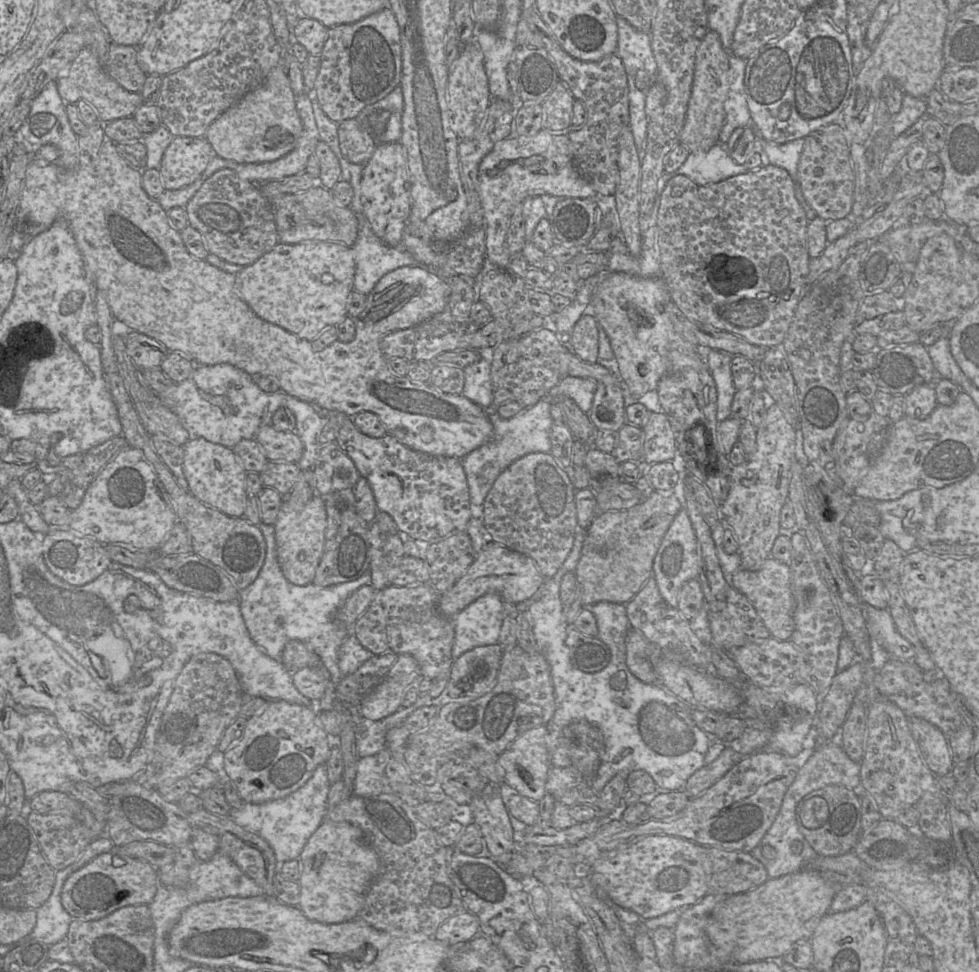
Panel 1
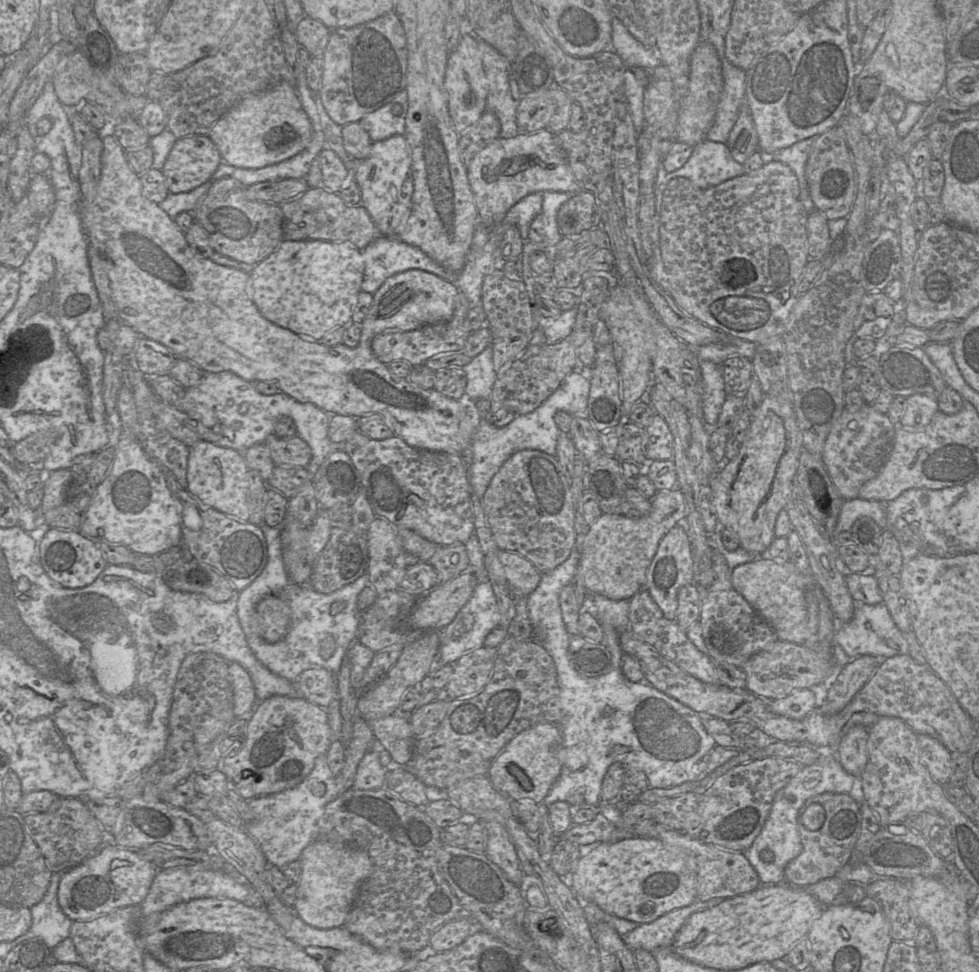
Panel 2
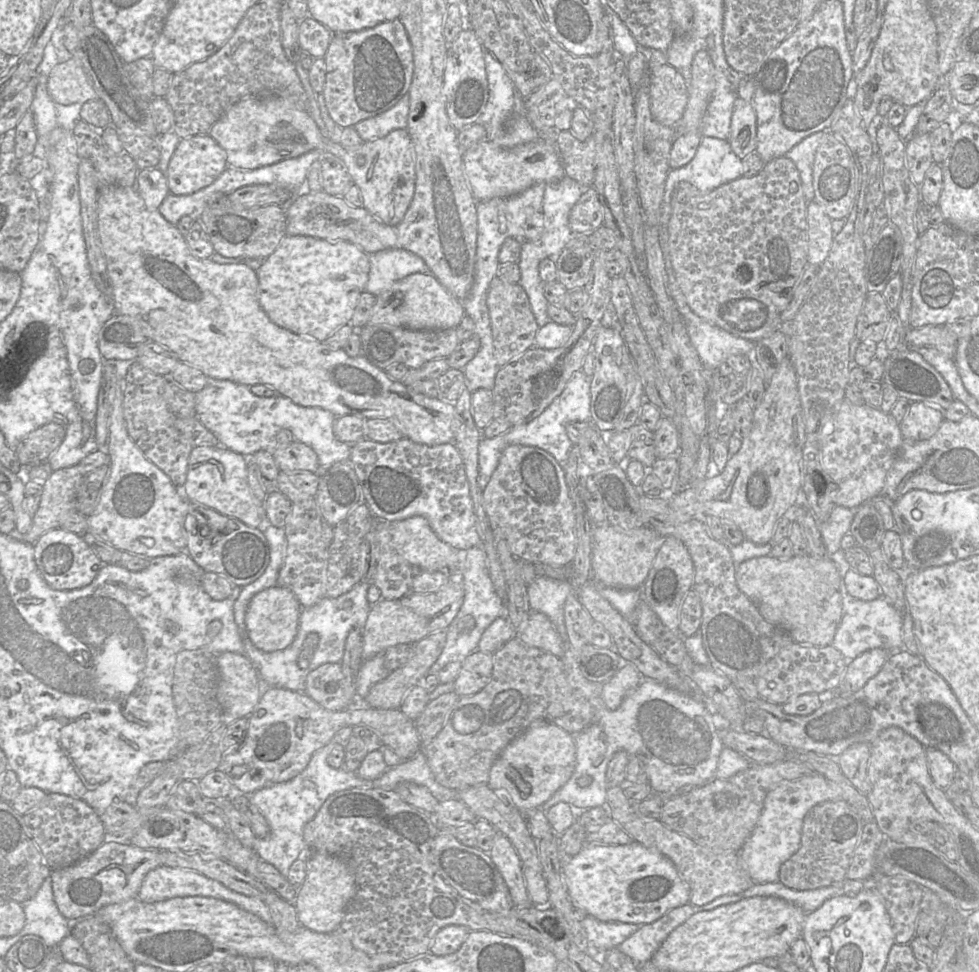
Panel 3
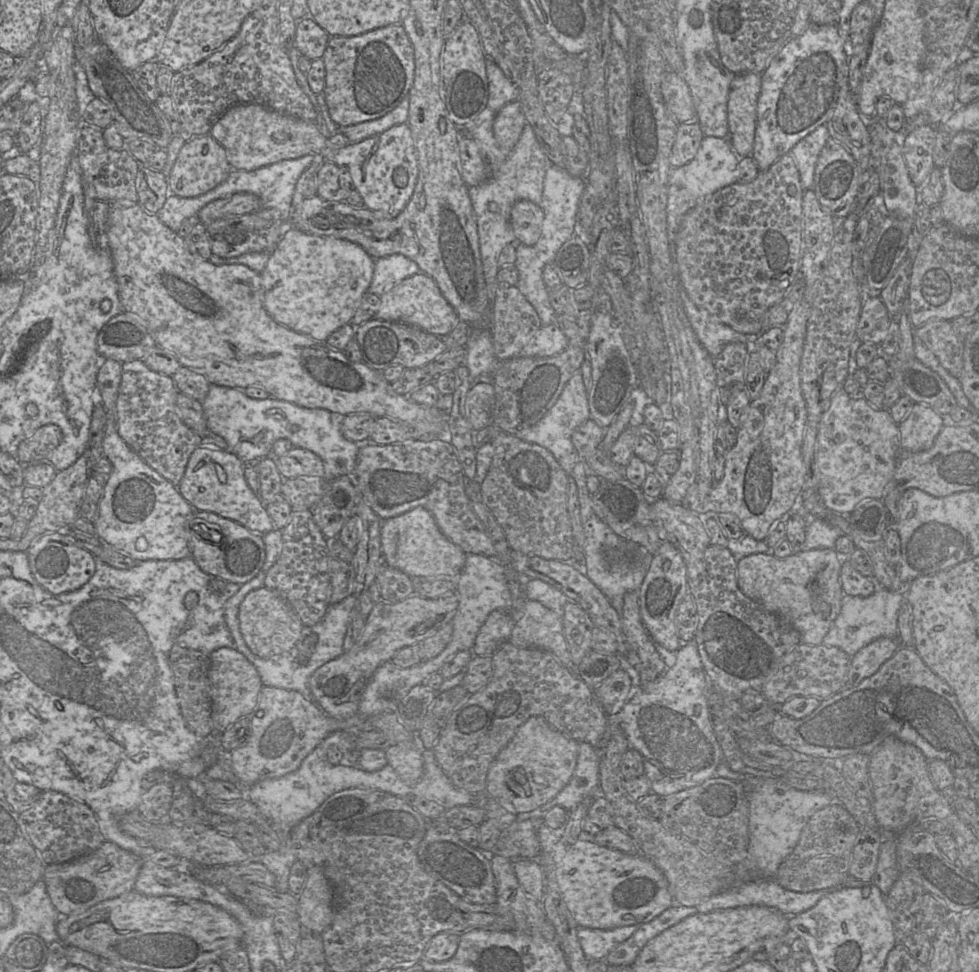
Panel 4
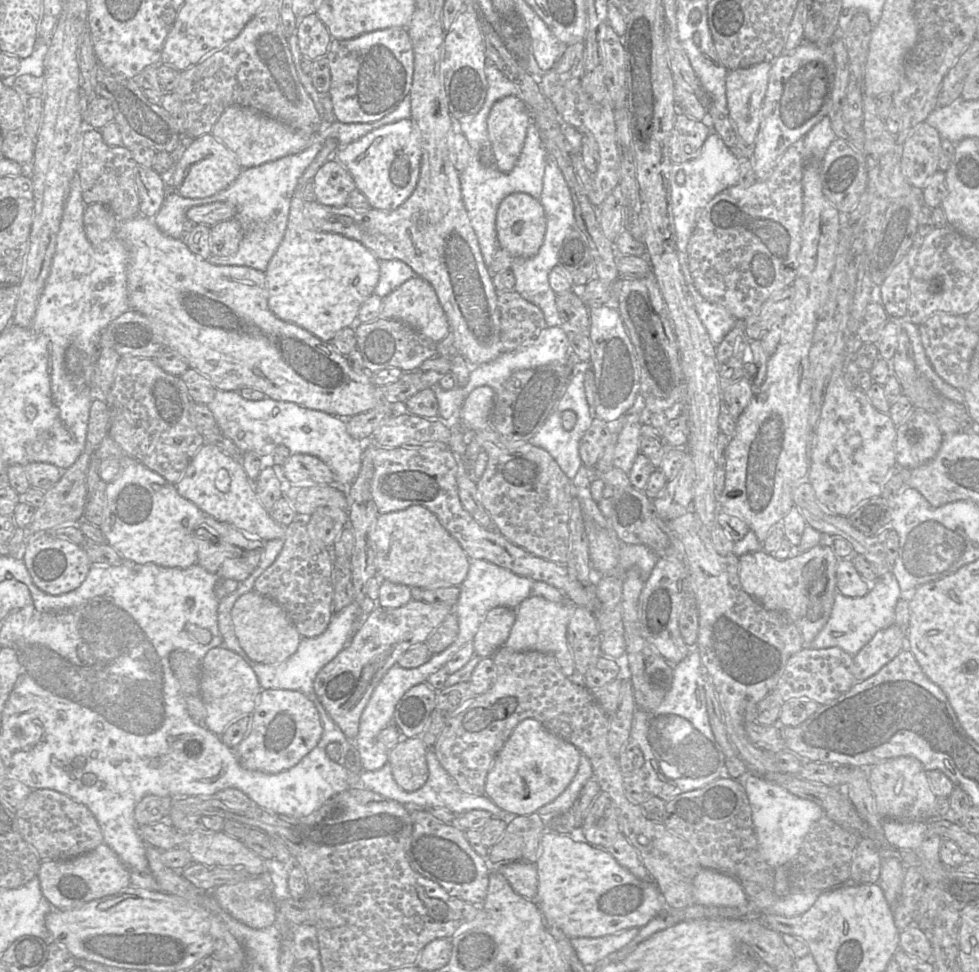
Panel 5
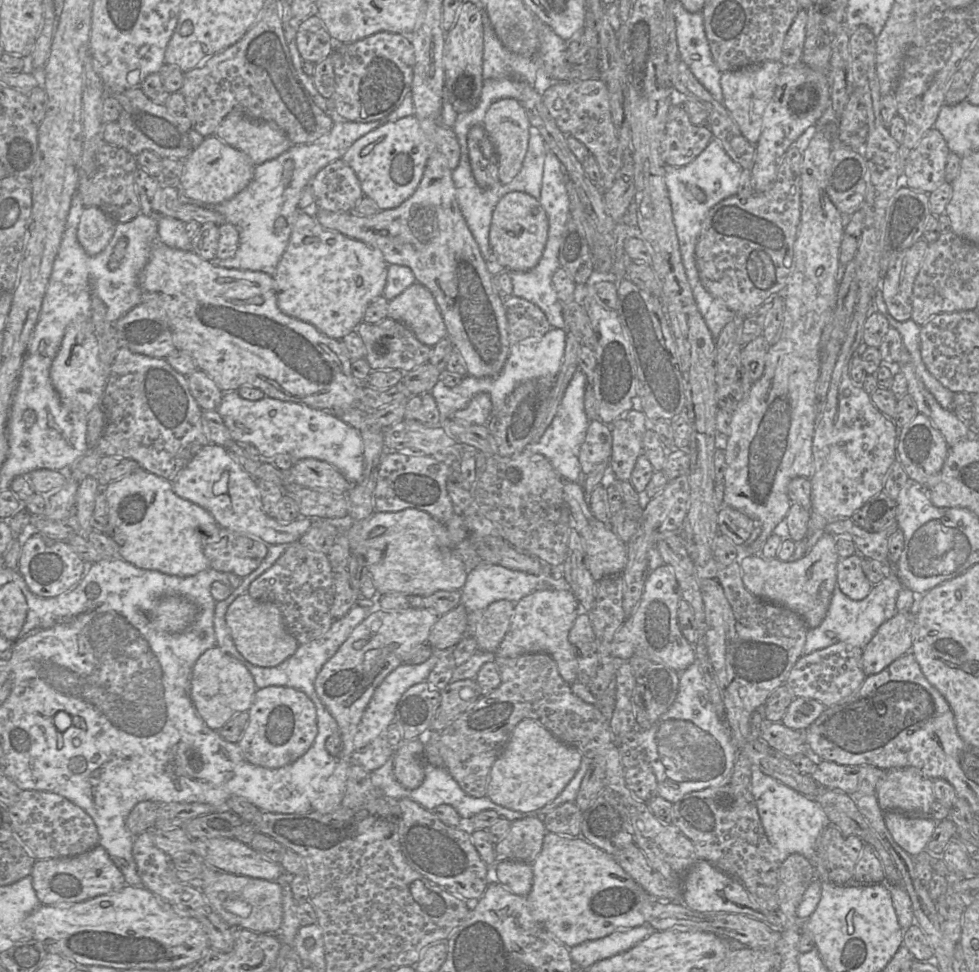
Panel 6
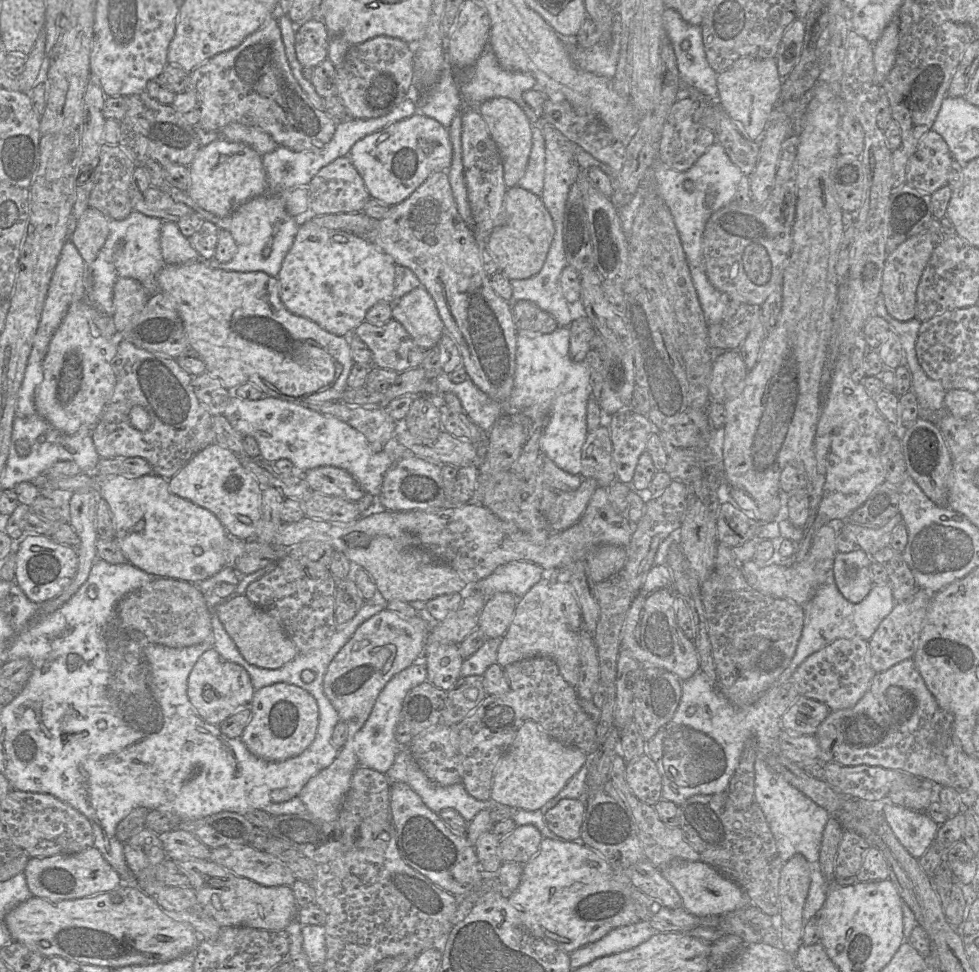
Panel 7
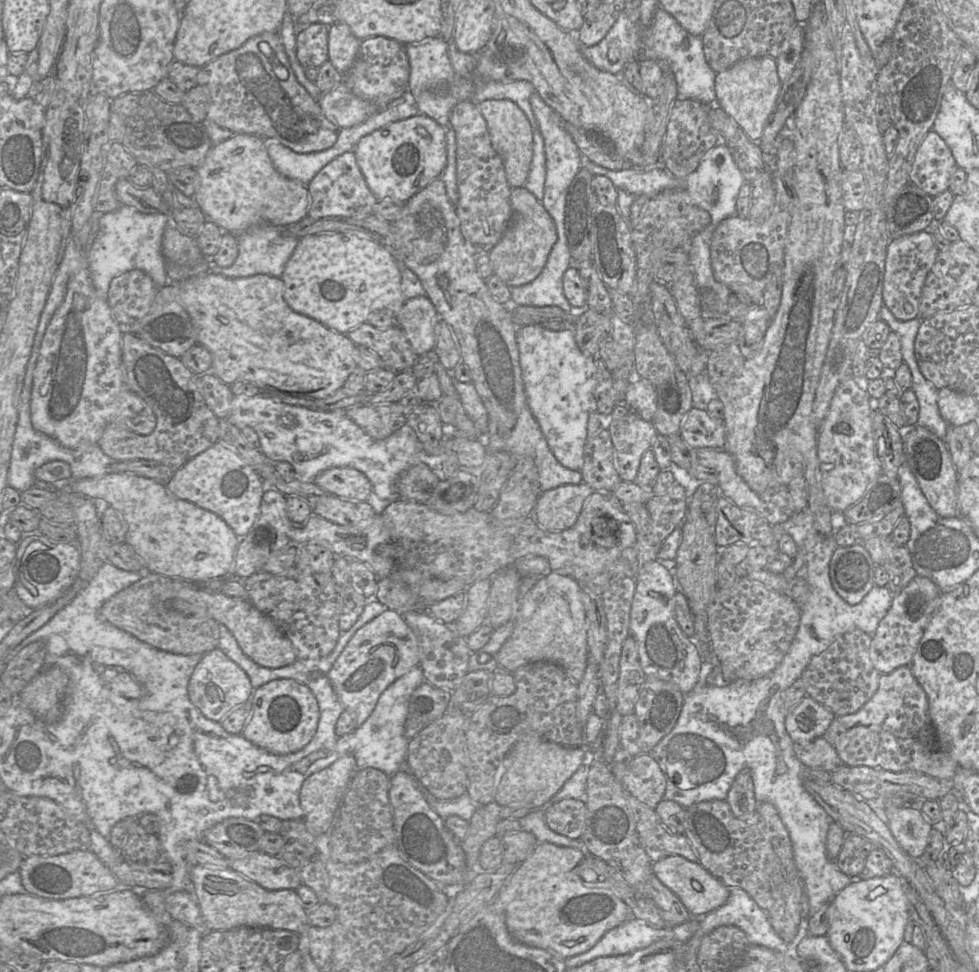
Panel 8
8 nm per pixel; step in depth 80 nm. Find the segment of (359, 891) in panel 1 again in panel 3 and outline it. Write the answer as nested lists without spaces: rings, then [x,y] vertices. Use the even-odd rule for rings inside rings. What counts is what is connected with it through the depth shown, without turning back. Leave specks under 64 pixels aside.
[[[312,853],[306,863],[306,878],[295,901],[298,920],[301,927],[306,929],[318,933],[332,933],[342,922],[354,895],[354,873],[343,859],[326,853]]]

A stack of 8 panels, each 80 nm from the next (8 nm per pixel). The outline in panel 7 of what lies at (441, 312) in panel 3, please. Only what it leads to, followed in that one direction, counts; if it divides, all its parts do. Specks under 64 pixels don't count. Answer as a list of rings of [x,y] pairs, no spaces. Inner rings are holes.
[[[422,285],[393,303],[392,319],[401,323],[424,351],[437,346],[445,333],[435,302]]]

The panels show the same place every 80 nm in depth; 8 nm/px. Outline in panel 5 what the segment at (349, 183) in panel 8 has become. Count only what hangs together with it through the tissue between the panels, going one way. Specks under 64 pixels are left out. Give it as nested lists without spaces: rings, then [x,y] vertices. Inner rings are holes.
[[[336,160],[324,164],[314,176],[313,182],[315,200],[327,206],[347,205],[349,195],[356,189],[351,174]]]

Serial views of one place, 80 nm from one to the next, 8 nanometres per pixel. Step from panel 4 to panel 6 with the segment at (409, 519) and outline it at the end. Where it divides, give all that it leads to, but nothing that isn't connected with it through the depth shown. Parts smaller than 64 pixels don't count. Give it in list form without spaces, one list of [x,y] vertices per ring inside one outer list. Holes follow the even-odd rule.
[[[407,508],[398,512],[375,511],[368,518],[343,525],[351,553],[363,556],[379,595],[397,592],[427,597],[436,591],[460,591],[467,577],[465,565],[453,551],[443,523],[428,513]]]

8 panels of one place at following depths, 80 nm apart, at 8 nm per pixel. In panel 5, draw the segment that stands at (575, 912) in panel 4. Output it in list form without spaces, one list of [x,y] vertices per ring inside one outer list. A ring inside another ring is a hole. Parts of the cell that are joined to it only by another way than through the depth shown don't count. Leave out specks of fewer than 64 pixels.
[[[546,830],[535,862],[538,874],[536,904],[547,925],[555,925],[570,939],[601,937],[627,928],[641,928],[665,909],[662,894],[653,881],[638,879],[605,849],[573,840],[569,834]]]

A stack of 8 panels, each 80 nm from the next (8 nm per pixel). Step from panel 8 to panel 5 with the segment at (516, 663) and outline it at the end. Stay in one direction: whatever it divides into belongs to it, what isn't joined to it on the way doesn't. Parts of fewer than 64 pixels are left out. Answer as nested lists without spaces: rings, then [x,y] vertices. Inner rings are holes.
[[[529,596],[515,610],[515,622],[504,646],[514,651],[540,651],[552,654],[561,672],[570,677],[575,669],[574,658],[568,644],[568,625],[575,605],[565,599],[562,602],[552,602],[541,596]]]

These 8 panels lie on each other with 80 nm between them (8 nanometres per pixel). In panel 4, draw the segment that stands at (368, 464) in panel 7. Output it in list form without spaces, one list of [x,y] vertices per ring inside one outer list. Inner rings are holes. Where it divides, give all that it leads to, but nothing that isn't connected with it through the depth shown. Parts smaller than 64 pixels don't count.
[[[210,384],[209,391],[202,401],[207,428],[222,436],[228,449],[244,463],[256,463],[264,457],[275,458],[272,454],[273,443],[280,438],[291,441],[293,446],[311,450],[324,464],[324,478],[331,481],[342,475],[353,475],[356,467],[360,444],[346,439],[341,433],[343,415],[323,408],[307,408],[289,401],[268,397],[254,399],[248,397],[242,389]]]

